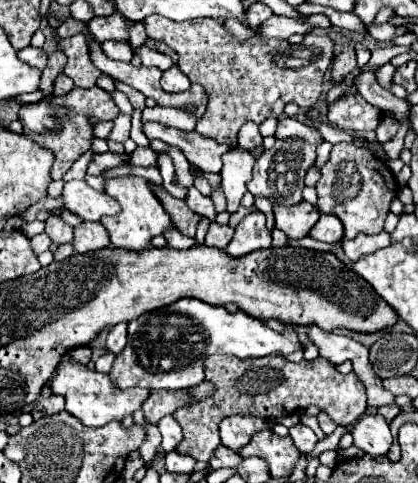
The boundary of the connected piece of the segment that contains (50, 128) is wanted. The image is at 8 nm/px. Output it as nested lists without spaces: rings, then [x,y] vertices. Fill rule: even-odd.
[[[99,86],[95,88],[75,88],[69,96],[57,98],[49,96],[43,98],[41,102],[35,104],[25,104],[19,110],[19,120],[23,124],[23,136],[31,138],[43,148],[49,148],[55,156],[53,168],[51,168],[51,178],[61,180],[61,176],[71,168],[71,164],[89,150],[91,140],[93,140],[93,128],[89,124],[89,116],[95,116],[97,120],[113,120],[119,114],[119,108],[115,106],[111,94]],[[57,106],[63,106],[67,110],[57,110]]]

